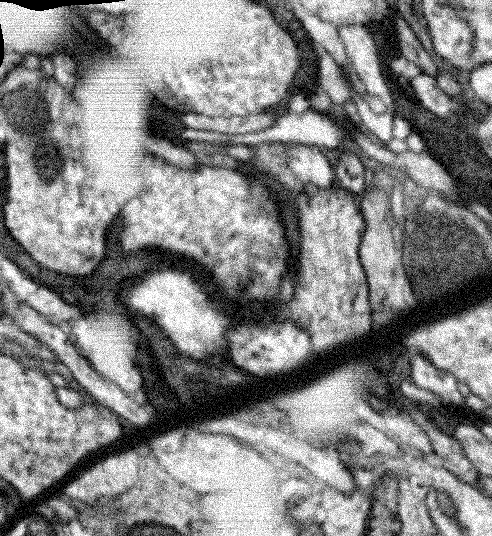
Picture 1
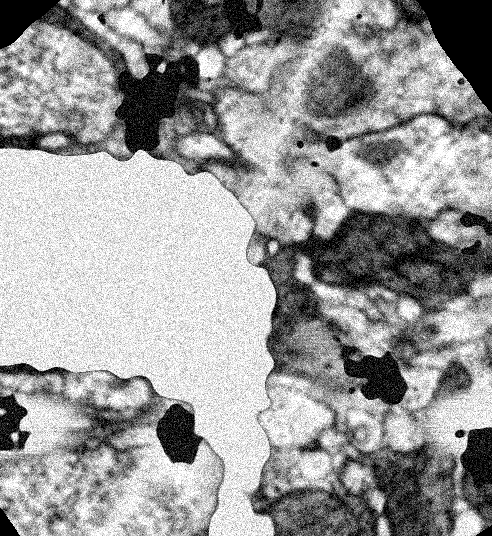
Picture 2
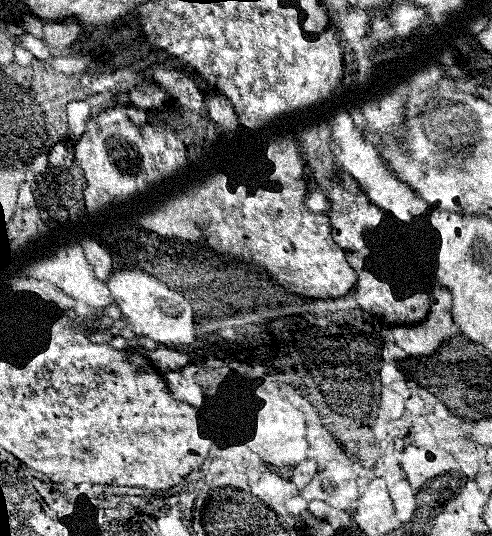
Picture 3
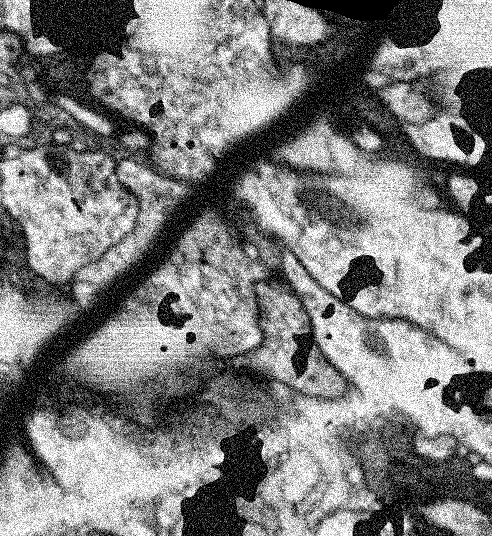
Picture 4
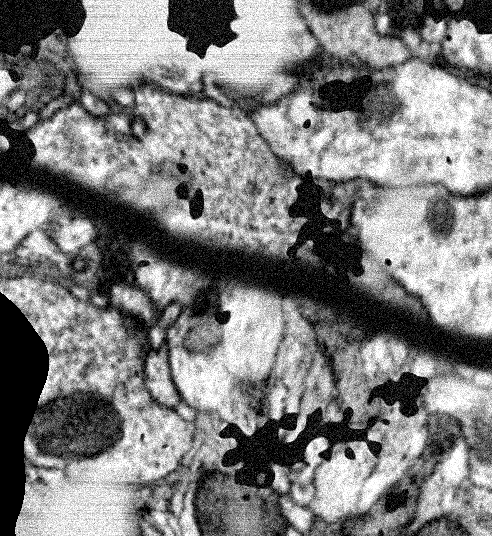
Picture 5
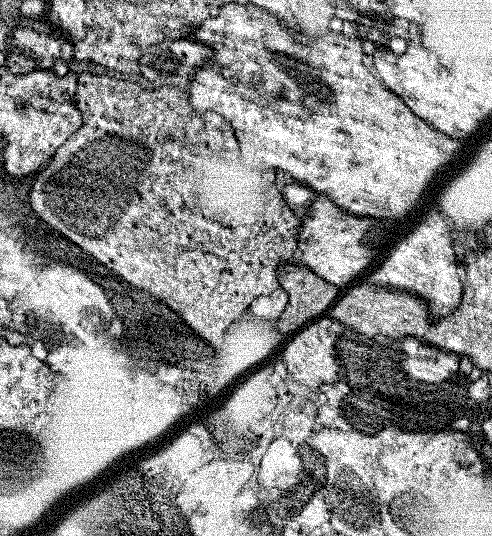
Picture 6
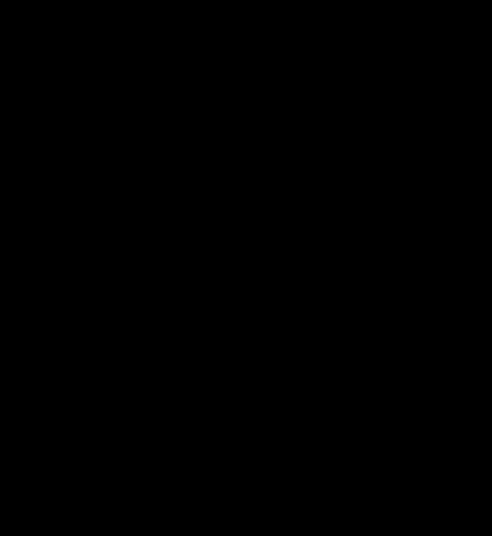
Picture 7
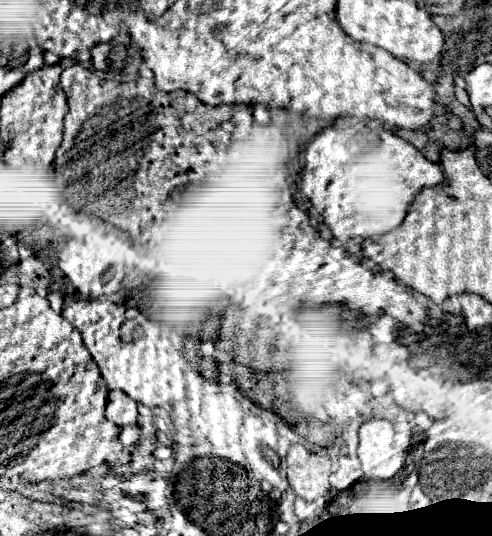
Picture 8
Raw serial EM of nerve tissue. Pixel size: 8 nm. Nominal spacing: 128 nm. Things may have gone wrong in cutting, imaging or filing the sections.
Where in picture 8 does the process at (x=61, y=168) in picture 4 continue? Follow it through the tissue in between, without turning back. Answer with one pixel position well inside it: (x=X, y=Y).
(x=33, y=116)

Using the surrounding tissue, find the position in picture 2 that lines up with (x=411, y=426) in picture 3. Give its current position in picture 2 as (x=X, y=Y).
(x=400, y=347)

